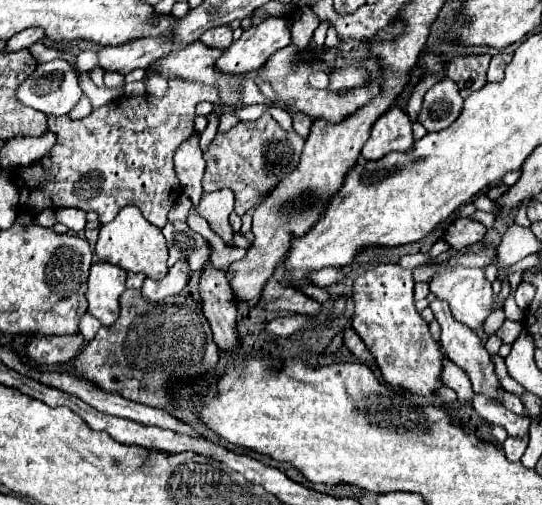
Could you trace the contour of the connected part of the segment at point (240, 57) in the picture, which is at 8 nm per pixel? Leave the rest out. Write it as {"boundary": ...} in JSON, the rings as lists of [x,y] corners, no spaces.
{"boundary":[[[267,17],[259,25],[243,31],[231,47],[219,57],[215,67],[223,73],[249,73],[259,69],[267,57],[291,43],[291,21],[285,17]]]}

